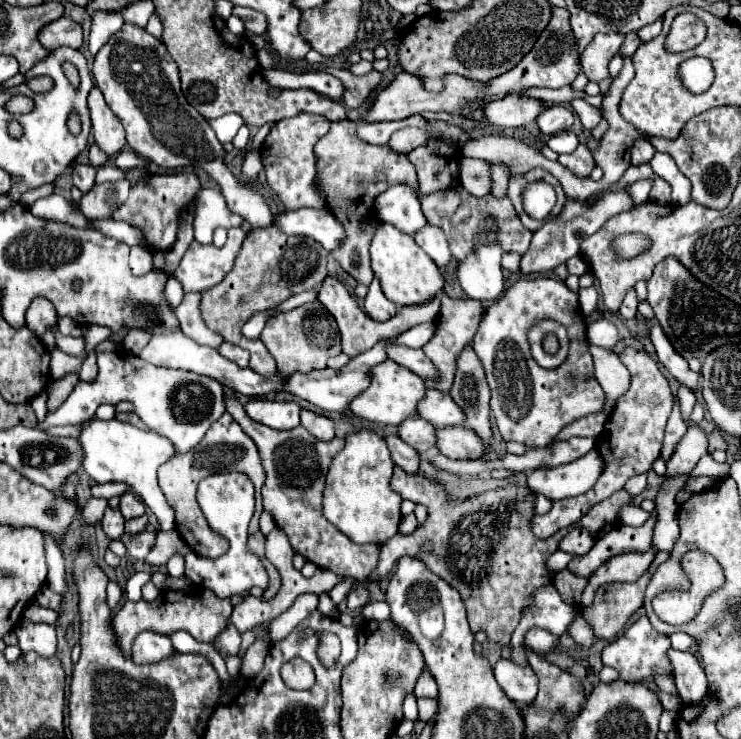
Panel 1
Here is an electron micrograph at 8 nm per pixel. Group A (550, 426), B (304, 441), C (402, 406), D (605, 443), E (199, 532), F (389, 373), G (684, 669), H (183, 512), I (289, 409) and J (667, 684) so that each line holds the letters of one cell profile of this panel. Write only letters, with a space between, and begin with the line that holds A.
A
B
C F
D
E H
G
I
J

